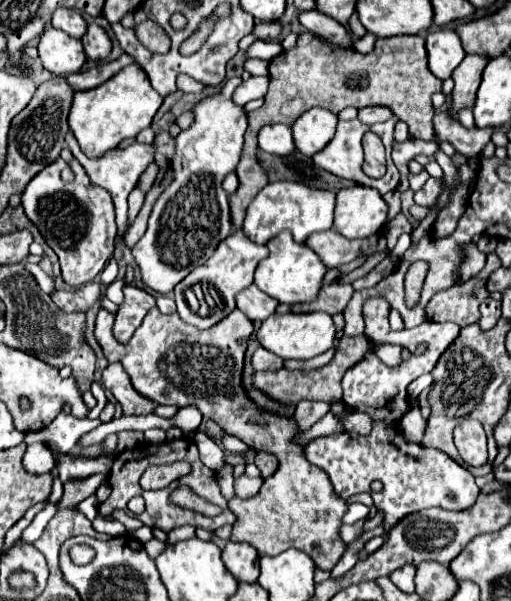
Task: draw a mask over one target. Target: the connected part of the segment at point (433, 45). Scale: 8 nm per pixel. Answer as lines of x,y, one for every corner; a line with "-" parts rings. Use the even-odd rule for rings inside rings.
440,29
428,33
426,51
430,71
438,79
448,79
466,55
462,49
462,41
454,29

